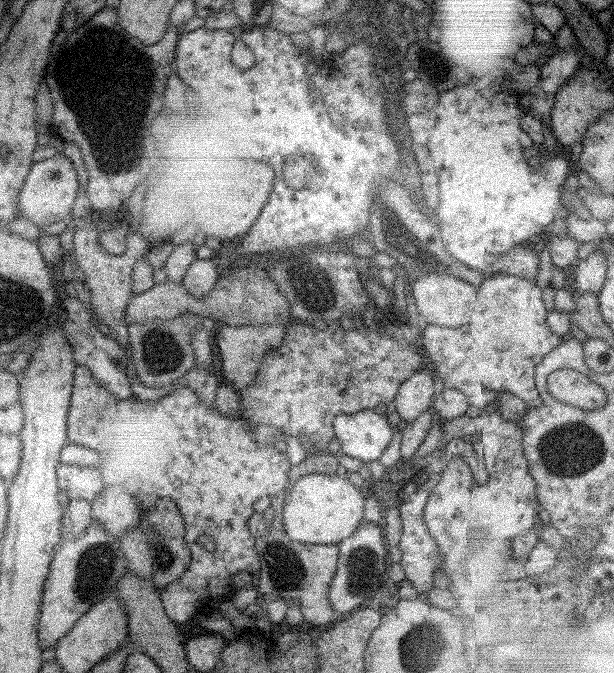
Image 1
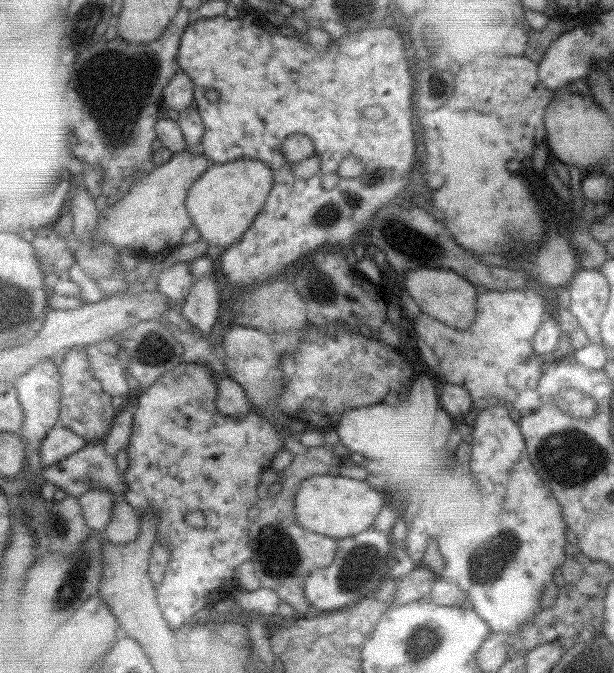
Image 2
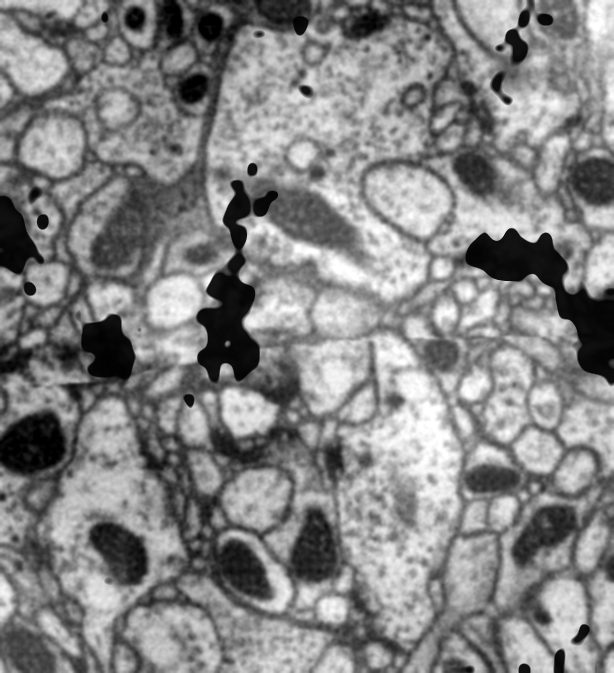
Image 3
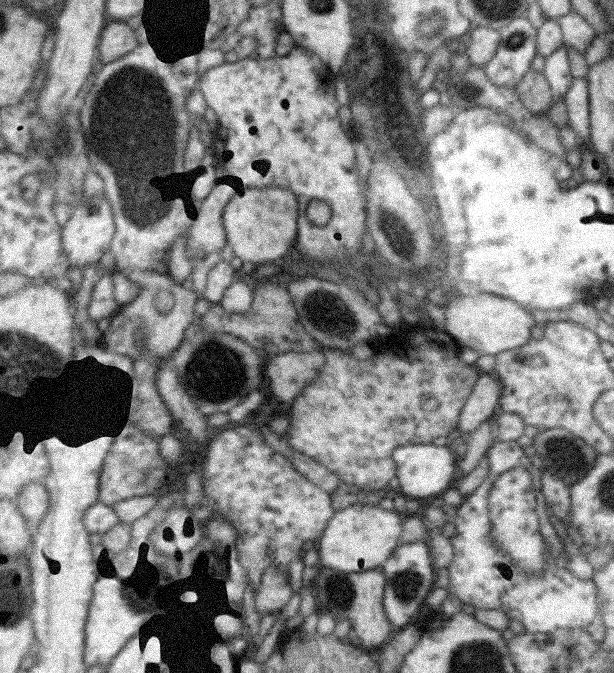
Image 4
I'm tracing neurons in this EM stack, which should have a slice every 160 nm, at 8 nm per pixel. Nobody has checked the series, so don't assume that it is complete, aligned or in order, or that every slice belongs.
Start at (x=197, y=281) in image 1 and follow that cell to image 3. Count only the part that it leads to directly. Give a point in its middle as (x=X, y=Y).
(x=443, y=317)

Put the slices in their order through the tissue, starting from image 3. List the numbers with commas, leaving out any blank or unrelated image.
3, 2, 1, 4

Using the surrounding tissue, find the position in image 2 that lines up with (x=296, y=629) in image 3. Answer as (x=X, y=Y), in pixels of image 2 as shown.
(x=291, y=628)

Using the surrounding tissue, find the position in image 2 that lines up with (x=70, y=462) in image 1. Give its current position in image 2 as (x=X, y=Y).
(x=63, y=448)

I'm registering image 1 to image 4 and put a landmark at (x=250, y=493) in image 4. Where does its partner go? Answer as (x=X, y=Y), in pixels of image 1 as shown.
(x=195, y=467)

